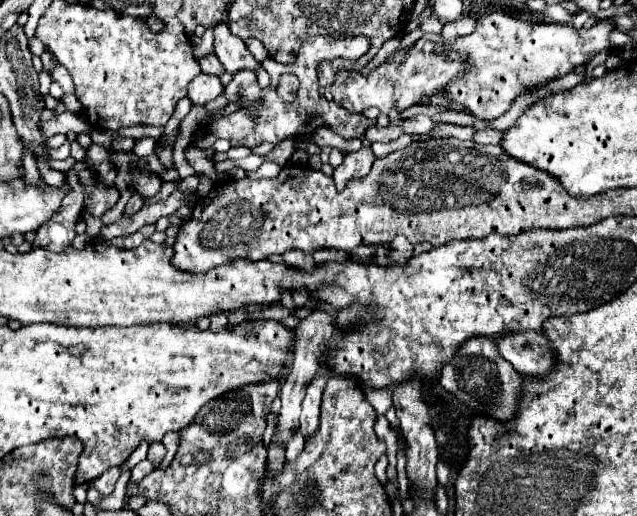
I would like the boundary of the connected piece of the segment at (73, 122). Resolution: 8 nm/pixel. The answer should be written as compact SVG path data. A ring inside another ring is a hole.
M65 111L65 113L49 119L49 121L41 121L41 129L43 129L41 133L45 133L47 139L53 135L59 135L59 133L67 135L69 131L73 131L75 135L81 135L81 133L91 135L93 133L93 127L87 121L79 119L77 115L73 115L69 111Z

